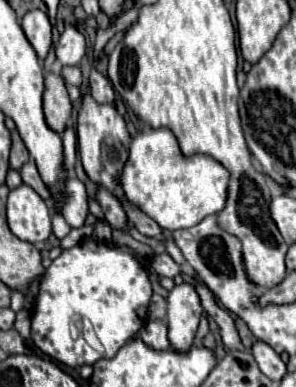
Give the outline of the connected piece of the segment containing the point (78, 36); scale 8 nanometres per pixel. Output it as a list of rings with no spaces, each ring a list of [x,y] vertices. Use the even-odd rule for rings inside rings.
[[[67,26],[55,50],[57,50],[57,58],[61,60],[61,64],[77,66],[79,60],[85,56],[85,38],[77,28]]]

